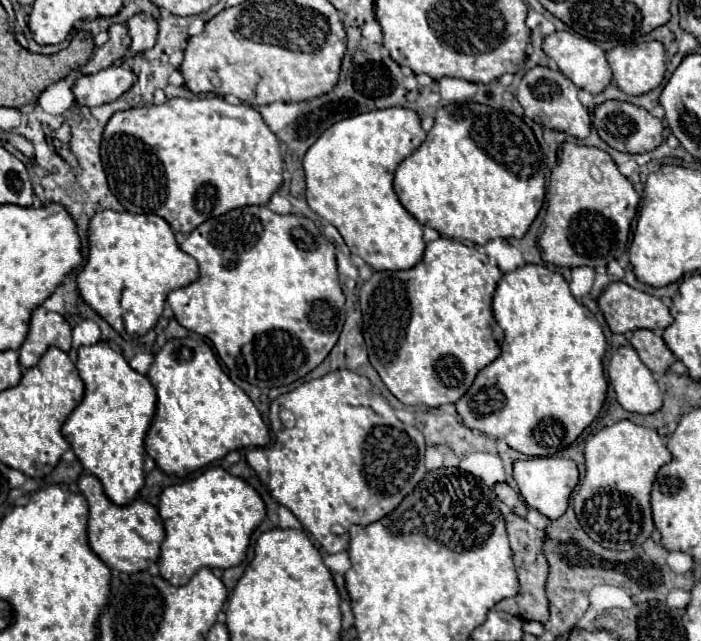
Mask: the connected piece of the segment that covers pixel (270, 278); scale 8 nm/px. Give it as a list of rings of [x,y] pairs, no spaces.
[[[268,207],[232,209],[204,221],[180,245],[200,265],[200,277],[168,295],[176,321],[208,337],[228,371],[260,389],[290,385],[316,369],[336,345],[344,325],[344,293],[336,271],[336,249],[312,219],[278,215]]]

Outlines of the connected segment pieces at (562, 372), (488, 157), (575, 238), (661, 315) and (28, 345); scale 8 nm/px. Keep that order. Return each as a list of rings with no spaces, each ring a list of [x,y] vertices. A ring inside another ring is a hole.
[[[528,263],[516,271],[504,273],[494,291],[492,309],[498,325],[504,329],[502,353],[478,373],[466,395],[458,399],[458,415],[470,429],[502,439],[524,455],[556,455],[580,437],[598,417],[605,402],[608,381],[602,367],[602,357],[606,353],[602,327],[590,309],[574,299],[568,281],[546,265]]]
[[[480,103],[446,105],[436,111],[436,123],[426,141],[406,157],[394,175],[394,191],[400,203],[426,227],[460,241],[486,245],[496,237],[524,237],[544,203],[542,151],[532,129],[514,113],[498,111]]]
[[[570,141],[562,143],[546,199],[548,209],[538,239],[546,263],[558,267],[606,267],[626,251],[630,223],[636,217],[640,195],[606,151]]]
[[[626,283],[608,285],[606,291],[598,299],[598,307],[612,333],[626,333],[626,331],[636,331],[636,329],[652,329],[656,333],[662,333],[674,321],[668,307],[658,297],[638,291]]]
[[[40,305],[32,313],[28,337],[20,347],[20,365],[34,367],[52,345],[68,353],[72,349],[72,329],[62,315],[46,311]]]

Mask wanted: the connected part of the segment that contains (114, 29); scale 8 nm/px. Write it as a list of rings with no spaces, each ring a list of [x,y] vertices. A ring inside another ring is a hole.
[[[114,23],[108,27],[108,35],[110,39],[96,49],[94,57],[80,69],[82,75],[92,75],[98,73],[110,65],[114,65],[116,61],[120,61],[122,57],[126,57],[128,49],[130,49],[130,35],[128,35],[128,27]]]

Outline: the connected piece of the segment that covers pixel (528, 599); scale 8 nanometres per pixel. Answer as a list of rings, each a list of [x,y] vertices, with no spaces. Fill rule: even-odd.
[[[506,513],[504,517],[506,517],[506,531],[510,537],[510,547],[514,553],[514,563],[516,563],[516,571],[518,571],[518,579],[520,579],[520,591],[514,597],[502,599],[500,603],[496,603],[494,609],[516,615],[522,621],[546,623],[548,621],[548,597],[546,597],[546,605],[544,605],[544,591],[546,591],[548,561],[542,553],[542,547],[546,543],[546,533],[532,527],[524,517],[518,517],[514,513]]]

